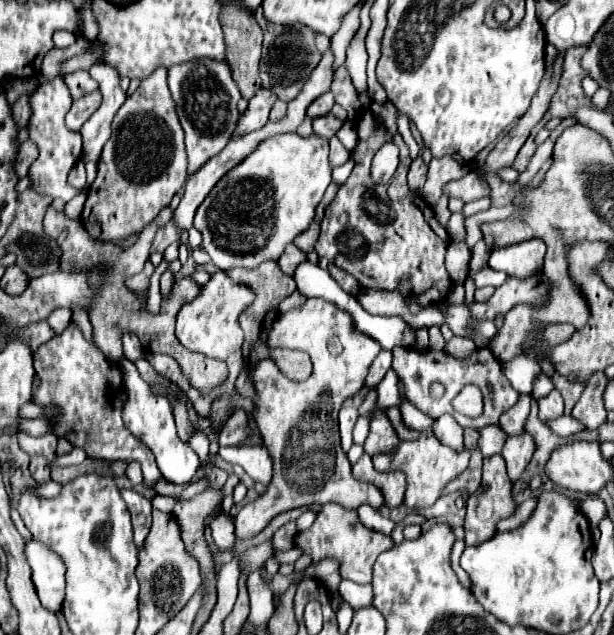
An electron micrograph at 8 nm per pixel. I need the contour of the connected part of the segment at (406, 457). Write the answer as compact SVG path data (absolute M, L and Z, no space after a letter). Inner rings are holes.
M422 436L418 440L400 440L398 452L394 452L394 456L380 454L380 456L372 458L376 470L398 470L400 468L406 474L408 490L406 490L404 504L412 510L430 508L442 496L446 484L452 482L454 478L458 478L468 468L468 460L470 460L468 450L454 452L454 450L446 448L446 444L442 444L436 436Z

